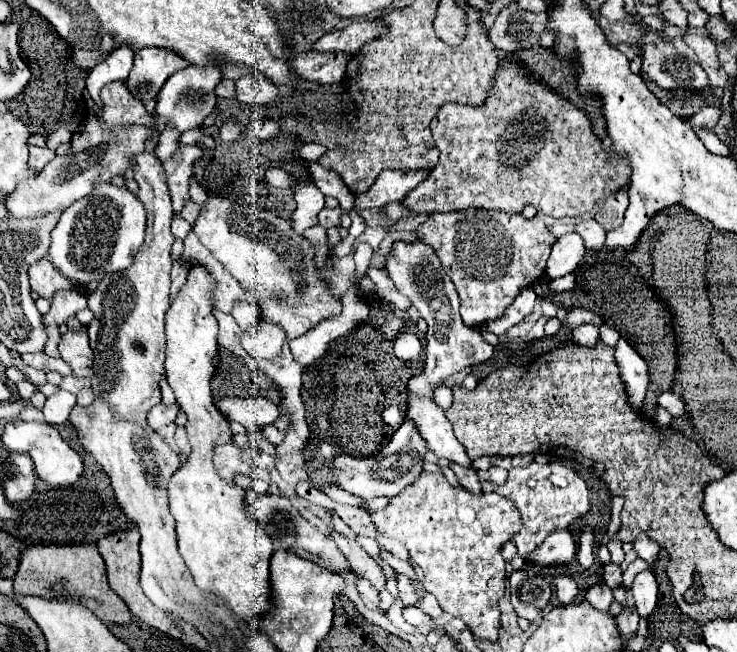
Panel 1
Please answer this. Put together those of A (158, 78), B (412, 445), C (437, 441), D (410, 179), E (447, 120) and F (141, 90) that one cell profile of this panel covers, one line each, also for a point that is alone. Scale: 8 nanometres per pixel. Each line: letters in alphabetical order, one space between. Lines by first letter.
A F
B
C
D
E

